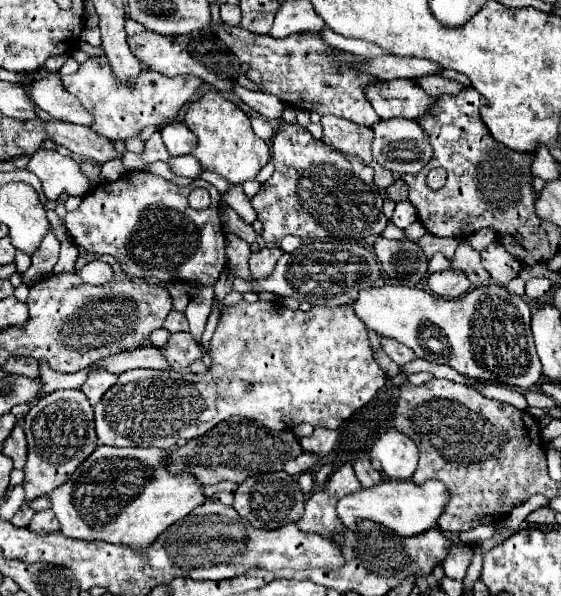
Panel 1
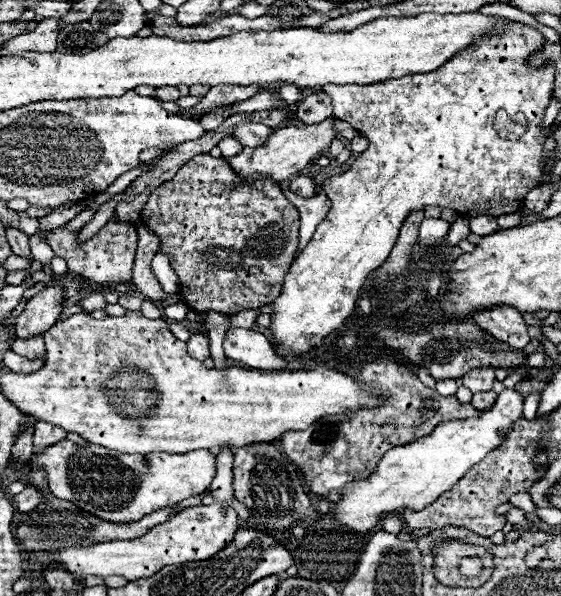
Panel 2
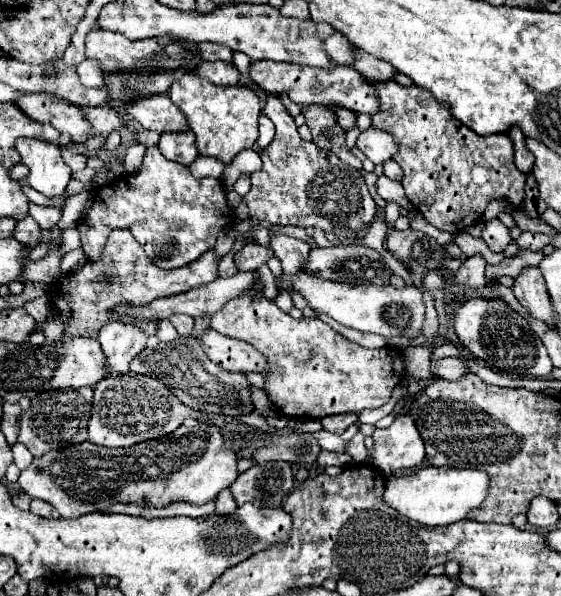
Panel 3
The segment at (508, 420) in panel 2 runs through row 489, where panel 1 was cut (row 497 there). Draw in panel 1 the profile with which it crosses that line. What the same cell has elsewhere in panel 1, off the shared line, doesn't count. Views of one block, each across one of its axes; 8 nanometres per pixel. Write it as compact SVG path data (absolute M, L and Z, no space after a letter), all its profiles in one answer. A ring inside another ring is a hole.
M386 480L378 486L362 488L354 494L344 496L338 502L338 516L350 530L356 530L356 520L368 518L378 524L384 524L386 528L394 530L400 536L414 536L436 526L450 496L452 494L440 480L430 480L424 482L422 486L414 484L412 480Z

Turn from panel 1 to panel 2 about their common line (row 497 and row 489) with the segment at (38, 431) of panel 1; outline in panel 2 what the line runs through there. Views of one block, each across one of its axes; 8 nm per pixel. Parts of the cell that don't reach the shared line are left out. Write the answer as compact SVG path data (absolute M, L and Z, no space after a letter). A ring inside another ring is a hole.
M28 484L22 494L18 494L18 496L12 498L12 502L14 502L14 508L18 512L32 512L38 504L44 502L44 494L36 486Z

